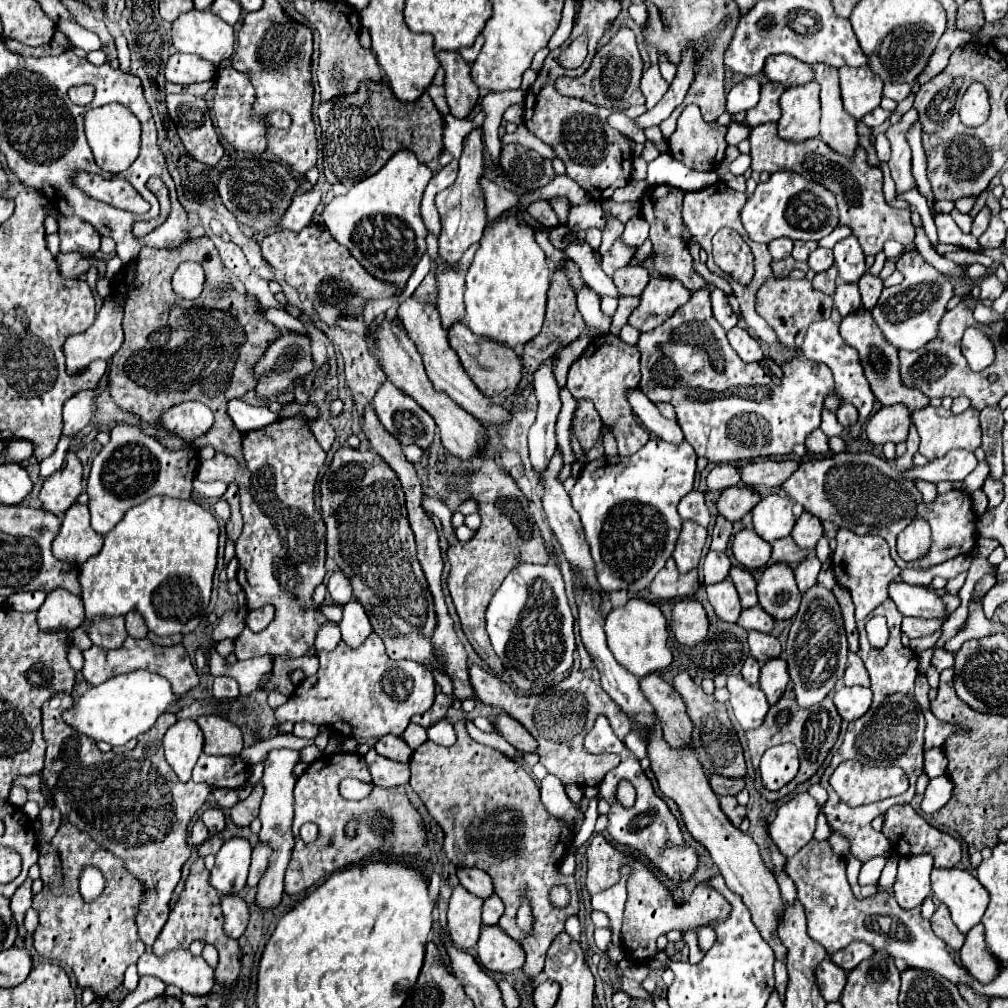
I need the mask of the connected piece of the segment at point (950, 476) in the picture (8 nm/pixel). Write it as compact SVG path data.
M952 449L944 455L944 459L936 459L926 463L924 467L914 465L908 471L902 471L904 479L910 481L964 481L966 475L970 475L976 469L978 461L972 451L966 449Z

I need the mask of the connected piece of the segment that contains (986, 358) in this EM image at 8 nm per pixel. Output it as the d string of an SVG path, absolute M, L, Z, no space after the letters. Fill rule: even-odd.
M968 329L962 341L962 353L970 363L970 369L982 371L994 361L994 345L990 337L980 329Z

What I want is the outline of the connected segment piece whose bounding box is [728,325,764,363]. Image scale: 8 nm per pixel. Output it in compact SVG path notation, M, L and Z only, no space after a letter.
M734 327L732 331L728 331L728 341L732 345L732 349L740 355L742 361L746 363L752 363L752 361L760 361L764 357L758 341L742 327Z

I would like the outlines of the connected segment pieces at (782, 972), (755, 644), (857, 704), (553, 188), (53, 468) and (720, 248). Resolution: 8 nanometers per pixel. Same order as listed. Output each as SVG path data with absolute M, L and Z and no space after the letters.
M776 959L774 963L774 975L776 975L776 989L780 993L782 1003L785 1001L786 983L788 983L788 973L786 973L786 963L782 959Z
M748 631L748 647L750 655L762 665L772 657L778 657L782 653L780 641L770 635L770 633L760 633L760 631Z
M840 687L834 693L834 703L844 721L860 719L872 705L872 691L868 687Z
M567 174L556 175L546 186L536 189L532 193L526 193L519 197L520 206L530 204L536 200L549 200L554 196L565 196L573 205L581 205L591 200L584 191Z
M62 436L59 440L56 450L50 456L50 458L44 459L40 464L40 475L42 479L48 478L50 475L58 471L60 467L62 467L65 456L67 454L67 450L71 442L75 437L64 437Z
M720 229L712 243L716 265L740 285L748 285L754 273L754 257L746 241L732 229Z

